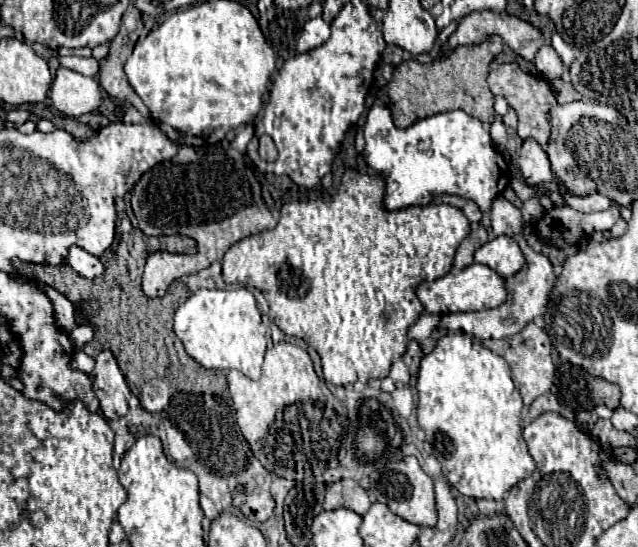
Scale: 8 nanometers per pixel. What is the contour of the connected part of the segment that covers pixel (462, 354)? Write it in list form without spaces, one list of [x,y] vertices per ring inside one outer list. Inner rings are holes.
[[[463,333],[441,337],[435,349],[421,359],[417,375],[419,427],[427,433],[427,443],[441,463],[449,485],[453,485],[465,497],[501,501],[517,481],[529,477],[535,469],[535,461],[527,451],[527,443],[519,427],[523,407],[521,395],[509,375],[509,365],[503,357],[491,353],[477,339],[471,339]]]

